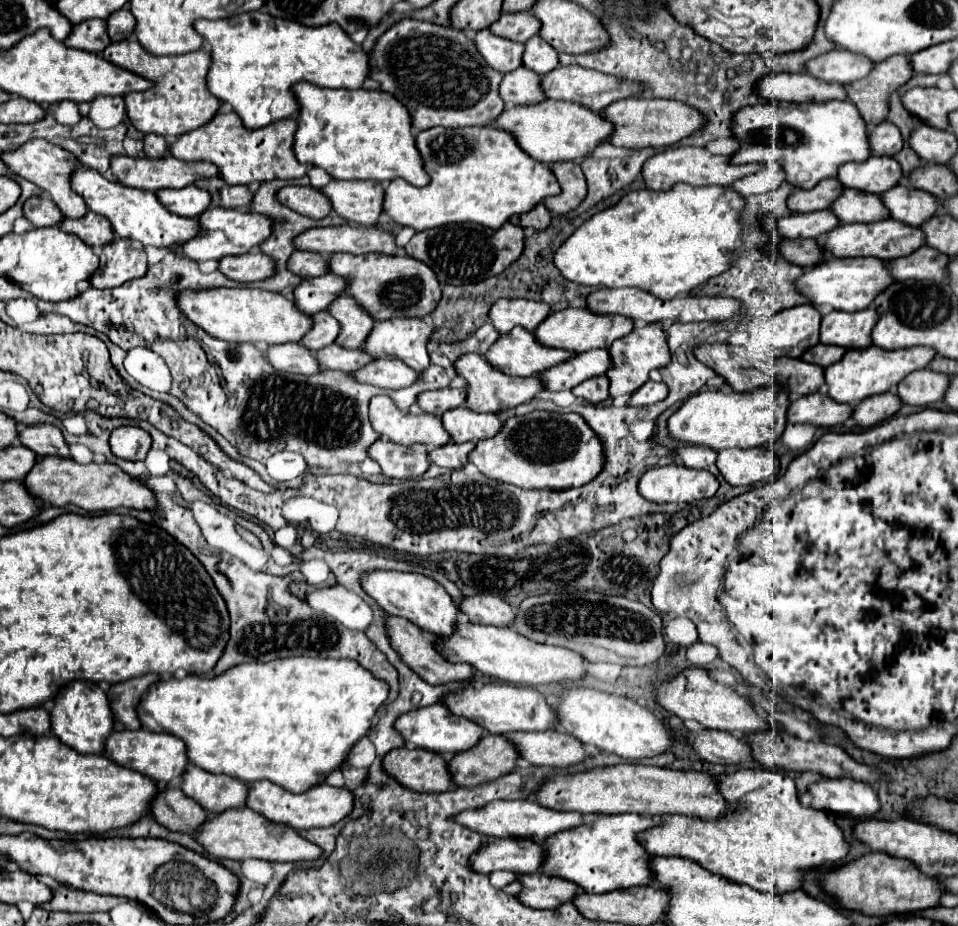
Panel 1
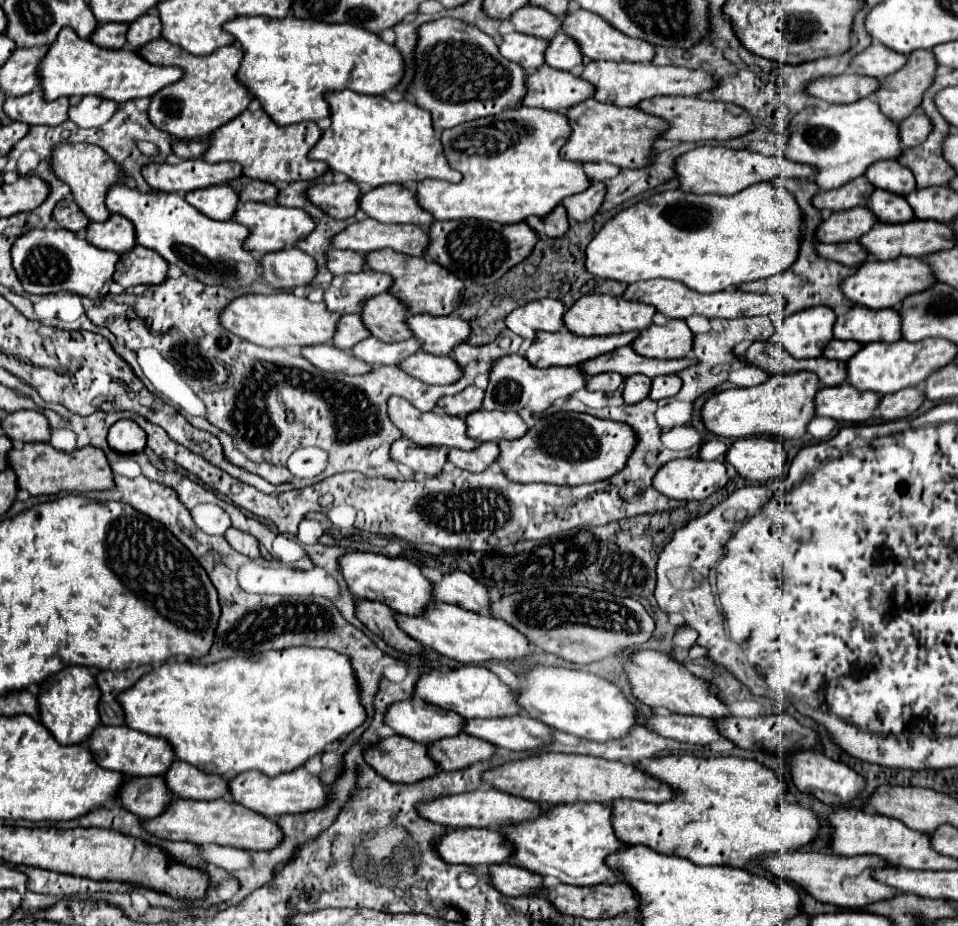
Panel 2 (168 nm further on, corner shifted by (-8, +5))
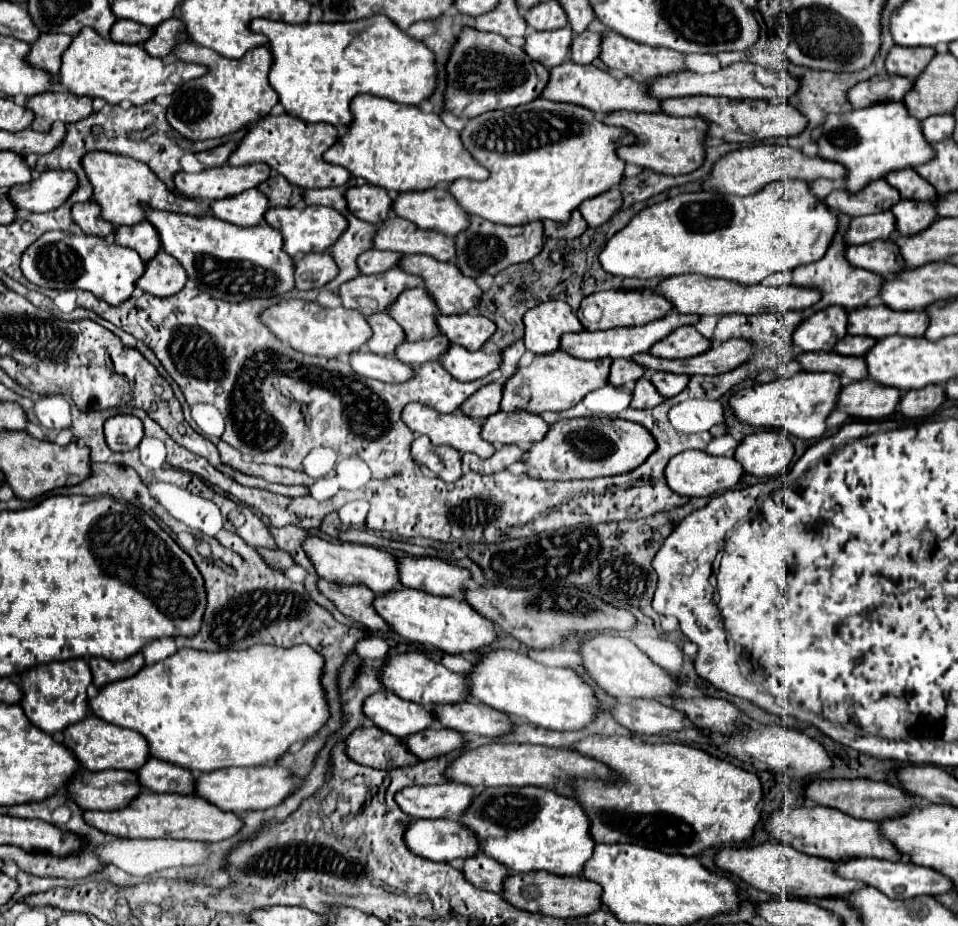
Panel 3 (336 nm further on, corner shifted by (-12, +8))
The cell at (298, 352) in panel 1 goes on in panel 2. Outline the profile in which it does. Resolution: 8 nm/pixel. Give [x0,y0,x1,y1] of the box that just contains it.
[302,345,374,375]

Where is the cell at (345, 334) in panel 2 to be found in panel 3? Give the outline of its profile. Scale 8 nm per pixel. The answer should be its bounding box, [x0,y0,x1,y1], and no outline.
[366,312,404,356]

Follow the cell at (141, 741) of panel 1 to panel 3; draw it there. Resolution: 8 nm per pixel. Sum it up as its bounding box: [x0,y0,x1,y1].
[62,716,148,772]

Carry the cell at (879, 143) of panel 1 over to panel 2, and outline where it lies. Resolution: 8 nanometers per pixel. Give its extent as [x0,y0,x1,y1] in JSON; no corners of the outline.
[900,113,932,149]

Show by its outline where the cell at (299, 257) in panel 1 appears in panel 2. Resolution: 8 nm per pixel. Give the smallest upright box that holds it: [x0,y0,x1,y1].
[328,249,366,275]

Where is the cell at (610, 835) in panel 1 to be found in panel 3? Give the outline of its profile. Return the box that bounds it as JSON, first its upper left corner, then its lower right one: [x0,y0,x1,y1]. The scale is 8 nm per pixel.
[462,786,596,876]

